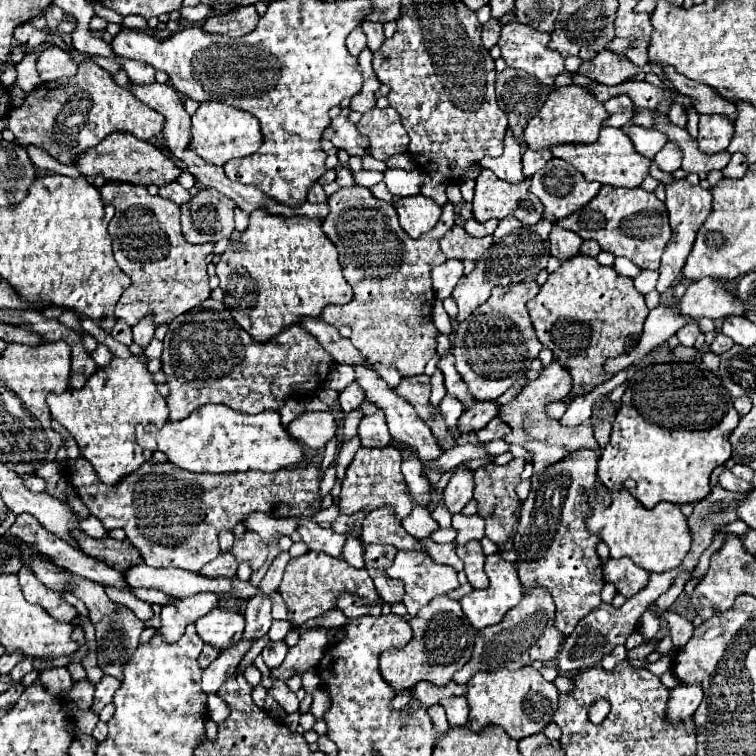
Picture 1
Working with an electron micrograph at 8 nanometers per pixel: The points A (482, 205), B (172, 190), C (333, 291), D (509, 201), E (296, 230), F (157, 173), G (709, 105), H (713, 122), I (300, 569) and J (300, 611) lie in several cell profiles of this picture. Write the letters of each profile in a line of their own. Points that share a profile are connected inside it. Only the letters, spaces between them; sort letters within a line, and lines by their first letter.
A D
B
C E
F
G
H
I J

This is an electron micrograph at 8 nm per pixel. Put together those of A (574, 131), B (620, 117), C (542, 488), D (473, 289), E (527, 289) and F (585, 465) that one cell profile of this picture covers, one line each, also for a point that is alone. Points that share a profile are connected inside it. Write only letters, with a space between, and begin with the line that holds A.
A
B
C F
D
E

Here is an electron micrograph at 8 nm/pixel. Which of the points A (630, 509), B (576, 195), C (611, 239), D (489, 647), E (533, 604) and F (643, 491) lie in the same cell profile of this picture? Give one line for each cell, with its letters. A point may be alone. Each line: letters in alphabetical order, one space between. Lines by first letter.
A
B
C
D E
F

